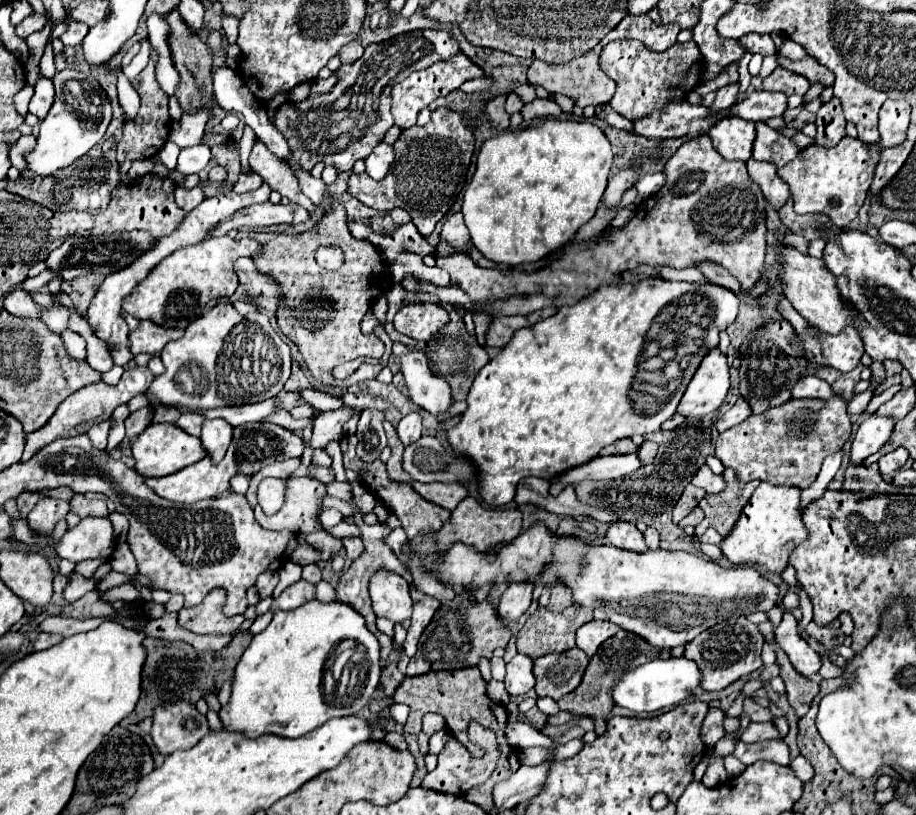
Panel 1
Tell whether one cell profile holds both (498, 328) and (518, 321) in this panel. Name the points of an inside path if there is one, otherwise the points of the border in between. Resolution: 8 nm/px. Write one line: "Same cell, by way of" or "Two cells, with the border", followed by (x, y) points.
Same cell, by way of (508, 322)

